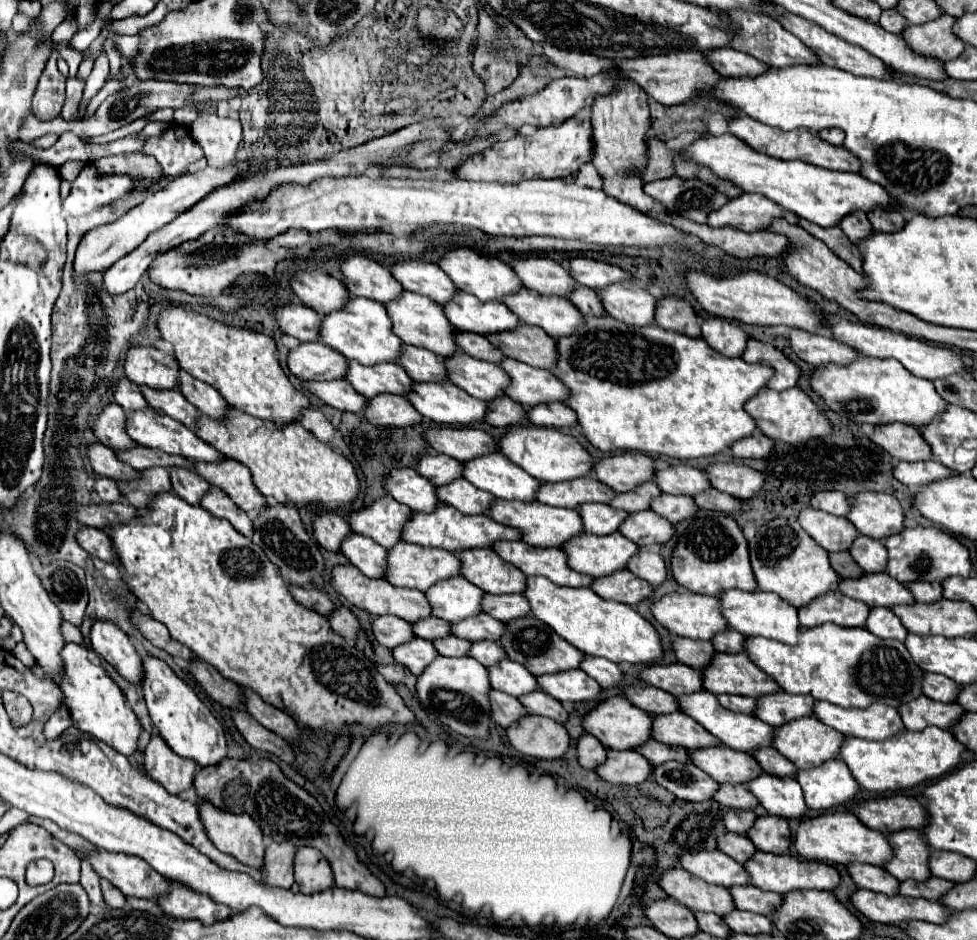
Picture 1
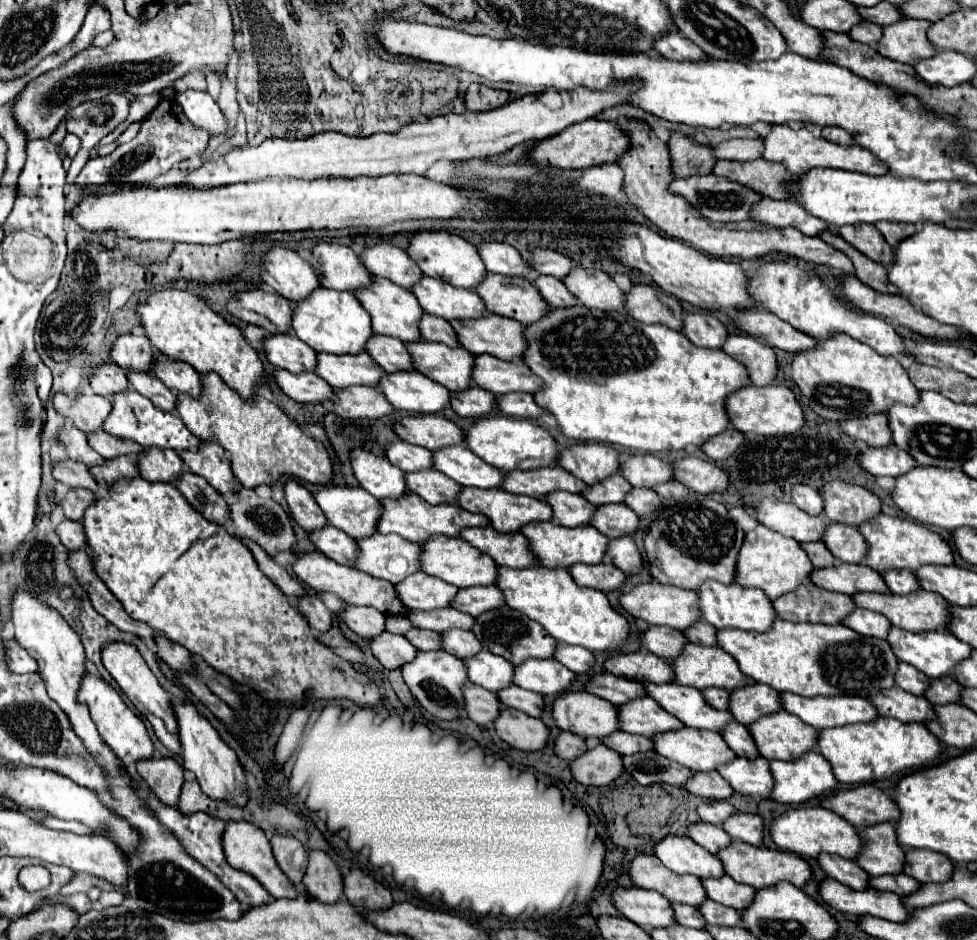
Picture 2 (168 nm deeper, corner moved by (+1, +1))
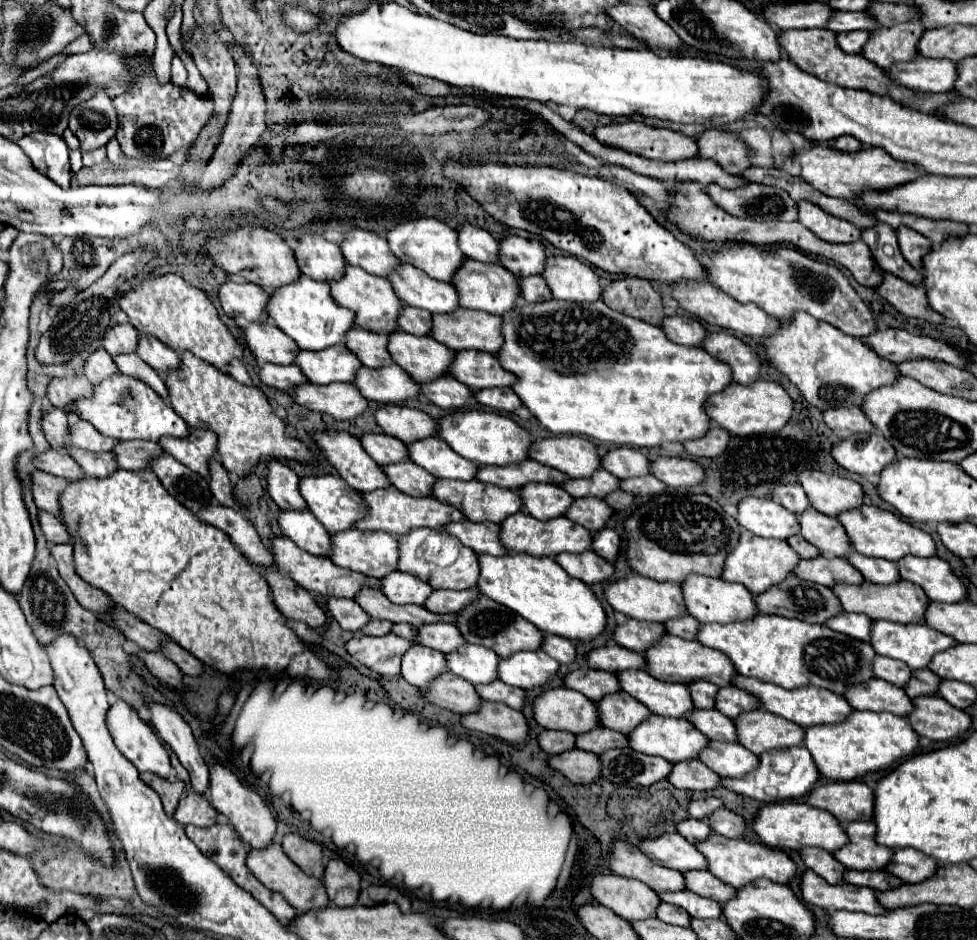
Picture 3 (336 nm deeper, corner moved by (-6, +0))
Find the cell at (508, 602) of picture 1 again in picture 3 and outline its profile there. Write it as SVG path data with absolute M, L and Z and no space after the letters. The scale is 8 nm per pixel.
M472 587L468 591L432 591L432 595L424 601L424 609L438 613L438 615L446 615L446 613L458 613L460 609L464 609L470 601L474 601L478 597L478 589Z

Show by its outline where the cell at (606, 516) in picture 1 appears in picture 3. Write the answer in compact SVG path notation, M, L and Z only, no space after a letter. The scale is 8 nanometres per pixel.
M528 483L528 487L520 487L518 495L524 499L526 513L544 521L564 515L572 505L572 497L562 487L550 483Z

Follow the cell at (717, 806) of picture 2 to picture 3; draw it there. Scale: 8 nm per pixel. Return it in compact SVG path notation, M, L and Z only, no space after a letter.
M706 797L706 799L692 799L688 803L688 815L694 819L706 819L712 811L720 809L722 801L718 797Z

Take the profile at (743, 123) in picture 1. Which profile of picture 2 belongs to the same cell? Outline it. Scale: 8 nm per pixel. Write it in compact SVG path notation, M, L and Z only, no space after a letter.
M771 126L769 134L763 140L763 158L771 162L781 162L791 174L801 174L813 166L821 168L841 168L851 172L863 172L869 176L883 176L887 166L877 160L869 150L861 146L837 146L823 138L817 138L809 128L791 128L791 126Z

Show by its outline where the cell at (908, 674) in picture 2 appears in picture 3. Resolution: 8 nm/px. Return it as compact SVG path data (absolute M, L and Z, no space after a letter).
M876 655L874 663L872 663L872 673L874 673L874 677L884 679L884 681L898 685L898 687L904 687L908 683L908 679L912 677L910 667L906 667L904 663L896 661L896 659L888 659L882 655Z

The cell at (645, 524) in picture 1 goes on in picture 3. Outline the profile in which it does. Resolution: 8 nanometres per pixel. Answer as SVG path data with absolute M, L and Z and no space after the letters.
M574 499L566 517L596 533L606 527L612 517L612 509L602 499Z

